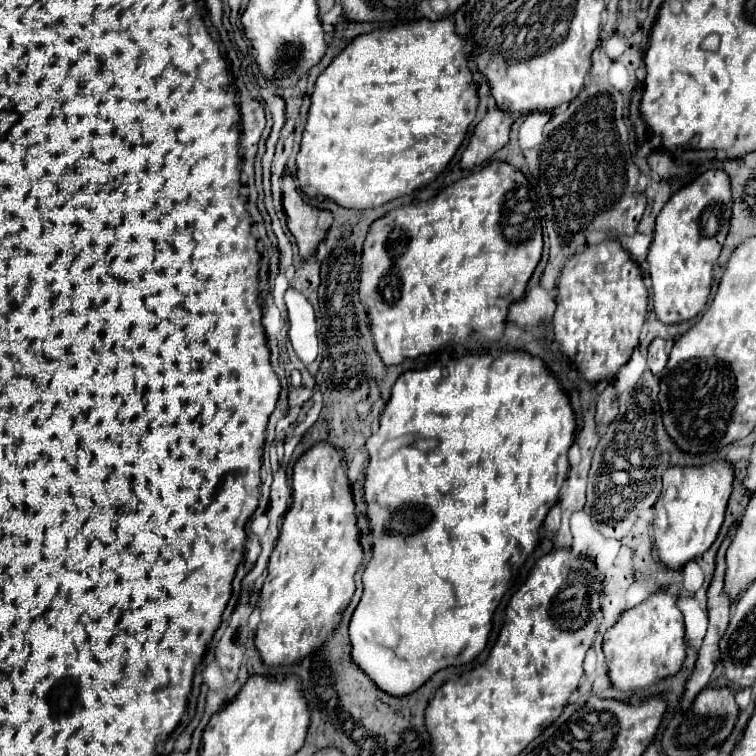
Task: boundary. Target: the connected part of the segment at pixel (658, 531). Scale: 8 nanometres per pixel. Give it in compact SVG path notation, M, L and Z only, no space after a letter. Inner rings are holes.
M713 460L705 466L667 468L663 472L663 492L655 504L655 548L659 560L669 568L681 568L703 554L717 538L725 518L727 500L733 490L735 470L731 462Z

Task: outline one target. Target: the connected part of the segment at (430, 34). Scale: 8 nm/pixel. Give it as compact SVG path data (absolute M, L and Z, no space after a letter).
M441 18L441 20L415 20L415 22L405 22L405 24L397 24L391 28L377 28L369 34L361 34L357 36L351 44L347 44L343 48L343 52L339 56L333 58L333 62L319 74L317 82L315 82L315 90L311 96L311 108L309 108L309 116L307 116L307 126L303 130L303 140L301 140L301 150L297 154L297 180L299 180L299 188L307 194L307 196L325 196L335 200L337 204L341 204L343 208L375 208L381 206L397 196L403 194L411 194L413 190L433 182L437 178L437 174L451 162L451 158L455 156L455 152L459 150L459 146L463 144L465 136L467 136L467 128L475 118L475 110L479 104L477 98L477 84L473 82L473 74L467 66L467 56L463 52L465 40L463 36L459 36L455 32L455 22L451 18Z

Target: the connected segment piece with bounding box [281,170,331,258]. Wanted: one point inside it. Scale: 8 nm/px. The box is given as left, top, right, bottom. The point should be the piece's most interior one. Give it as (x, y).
(308, 224)

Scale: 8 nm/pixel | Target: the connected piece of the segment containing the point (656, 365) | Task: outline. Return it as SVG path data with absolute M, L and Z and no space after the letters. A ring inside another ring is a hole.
M655 338L649 344L649 354L647 354L647 364L649 370L653 370L653 374L659 374L665 364L667 364L667 354L669 354L669 344L663 338Z

